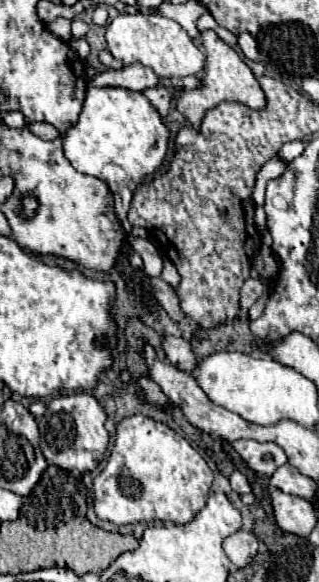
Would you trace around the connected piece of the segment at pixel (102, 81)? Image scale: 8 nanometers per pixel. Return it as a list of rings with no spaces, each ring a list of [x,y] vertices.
[[[129,64],[123,66],[121,70],[105,70],[97,78],[89,80],[93,86],[117,86],[117,88],[127,88],[127,90],[137,90],[143,92],[145,88],[153,88],[159,84],[159,78],[151,68],[143,64]]]

